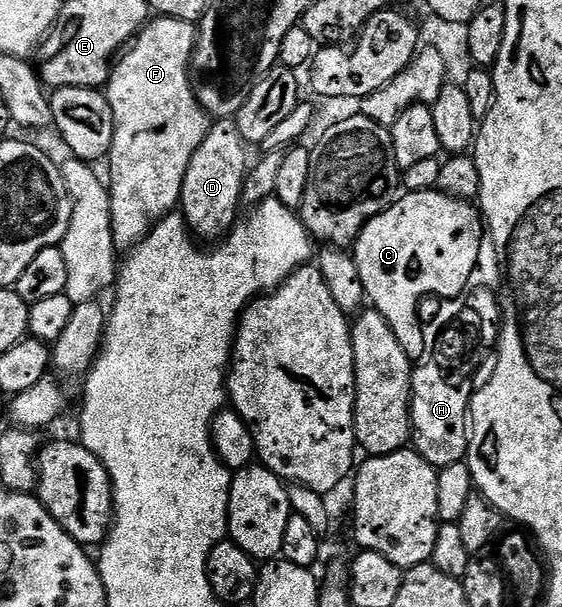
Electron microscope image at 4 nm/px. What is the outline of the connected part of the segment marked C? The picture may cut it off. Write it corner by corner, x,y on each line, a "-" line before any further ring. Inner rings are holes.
436,189
402,194
396,203
392,203
381,215
376,215
361,230
351,254
359,265
363,289
372,310
387,317
387,325
391,325
395,337
399,337
399,345
403,345
410,361
421,355
421,339
425,339
425,335
421,335
420,331
441,331
441,327
445,327
445,319
457,319
457,311
469,303
470,289
473,289
473,303
481,303
490,289
506,286
507,265
492,246
481,245
481,235
483,239
483,216
480,210
472,202
453,199
444,191
-
457,255
479,257
473,260
473,268
467,271
469,261
463,263
457,259

